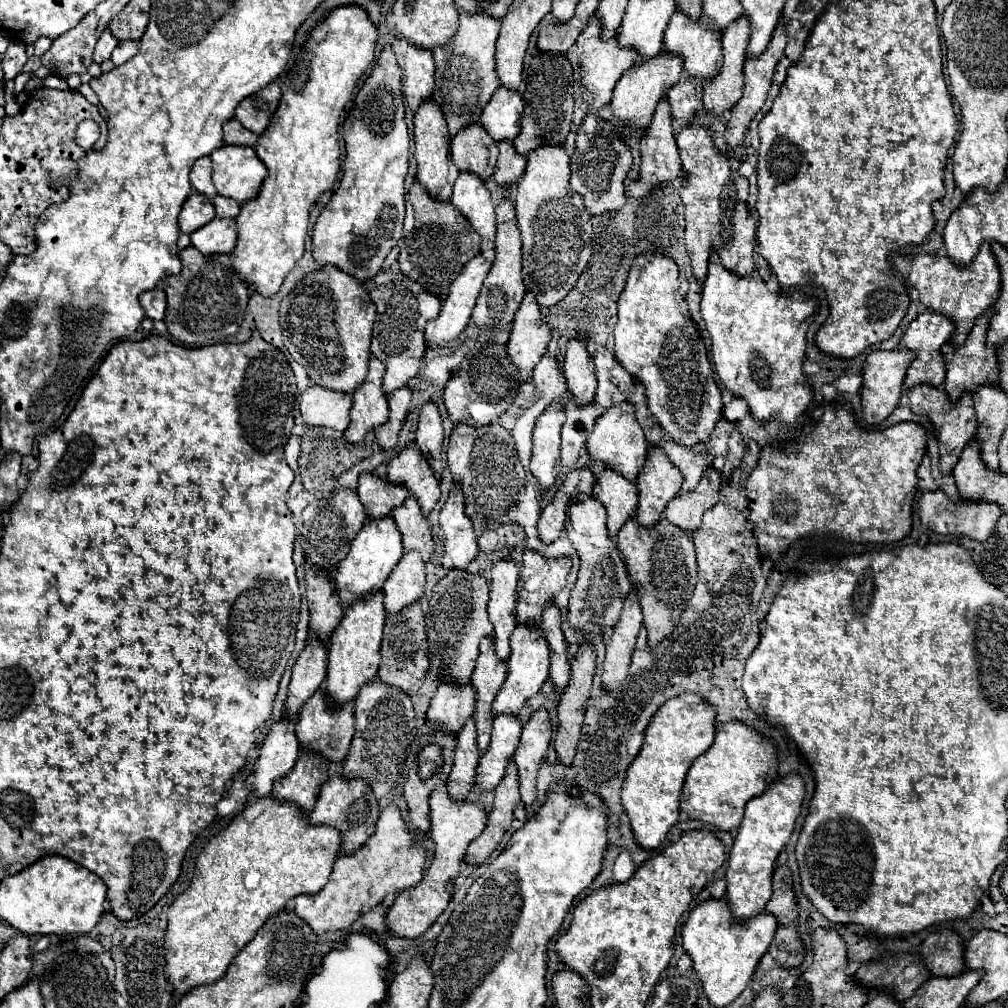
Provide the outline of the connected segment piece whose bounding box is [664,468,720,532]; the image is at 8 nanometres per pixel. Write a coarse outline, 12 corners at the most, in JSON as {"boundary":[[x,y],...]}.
{"boundary":[[708,468],[692,492],[674,498],[664,516],[684,532],[720,496],[720,472]]}

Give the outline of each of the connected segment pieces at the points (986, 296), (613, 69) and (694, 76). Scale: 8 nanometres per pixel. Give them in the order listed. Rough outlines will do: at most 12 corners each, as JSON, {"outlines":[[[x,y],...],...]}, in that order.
{"outlines":[[[984,244],[966,270],[950,258],[895,255],[918,300],[954,322],[962,346],[1000,294]],[[598,18],[576,40],[584,98],[608,106],[634,50],[600,36]],[[674,12],[664,52],[684,60],[686,80],[722,68],[718,32]]]}

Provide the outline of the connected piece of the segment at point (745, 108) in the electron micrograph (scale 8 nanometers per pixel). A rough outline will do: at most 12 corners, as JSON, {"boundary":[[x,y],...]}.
{"boundary":[[776,26],[766,52],[744,62],[744,94],[730,112],[724,140],[744,142],[764,106],[786,30]]}

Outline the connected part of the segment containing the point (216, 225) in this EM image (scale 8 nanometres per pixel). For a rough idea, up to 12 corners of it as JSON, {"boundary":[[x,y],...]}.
{"boundary":[[214,218],[192,232],[202,254],[230,254],[238,240],[236,220]]}

